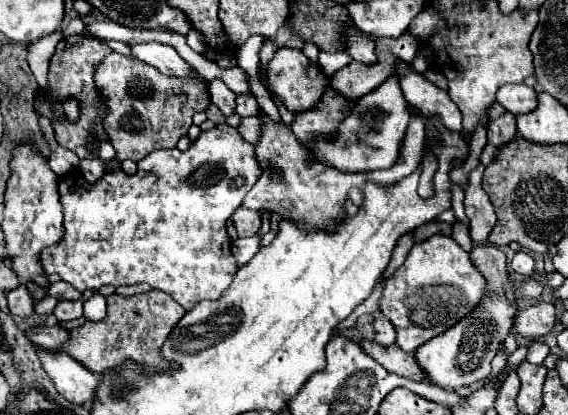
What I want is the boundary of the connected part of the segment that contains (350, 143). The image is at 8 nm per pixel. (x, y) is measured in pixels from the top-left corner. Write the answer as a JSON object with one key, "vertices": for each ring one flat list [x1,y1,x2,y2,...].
{"vertices":[[392,75,390,79,386,79,386,83,370,91,370,95,364,95,362,99,358,99,358,103,354,103,352,115,342,121,332,141,318,137,312,153,320,163,346,173,386,169,398,161,398,147,402,147,402,135,406,135,408,121,408,103,398,85,398,77]]}

